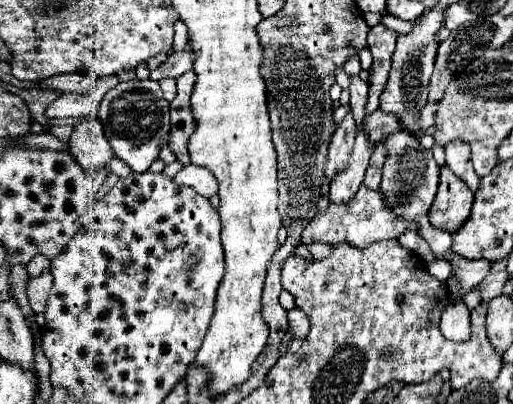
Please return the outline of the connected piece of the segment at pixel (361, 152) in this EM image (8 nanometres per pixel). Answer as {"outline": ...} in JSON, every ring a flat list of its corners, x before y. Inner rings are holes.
{"outline":[[363,118,357,124,355,146,351,150,351,162,347,162,347,170,341,170,341,174,337,174,331,182,331,190,329,190,329,202,331,204,351,202,351,198,357,194,359,186,363,184,363,176,365,176,365,170,369,166,371,150,375,150,375,144,367,142,367,134,363,134,363,122,365,120,367,118]]}

